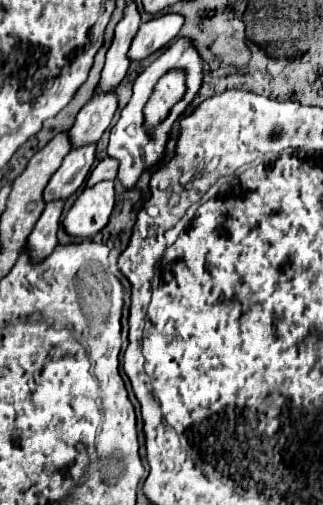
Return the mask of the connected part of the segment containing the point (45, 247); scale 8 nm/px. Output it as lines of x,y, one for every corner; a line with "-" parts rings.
57,199
57,203
47,203
43,215
39,217
35,229
31,231
27,243
33,253
33,259
47,257
53,247
57,245
57,229
59,229
59,217
63,211
63,201

